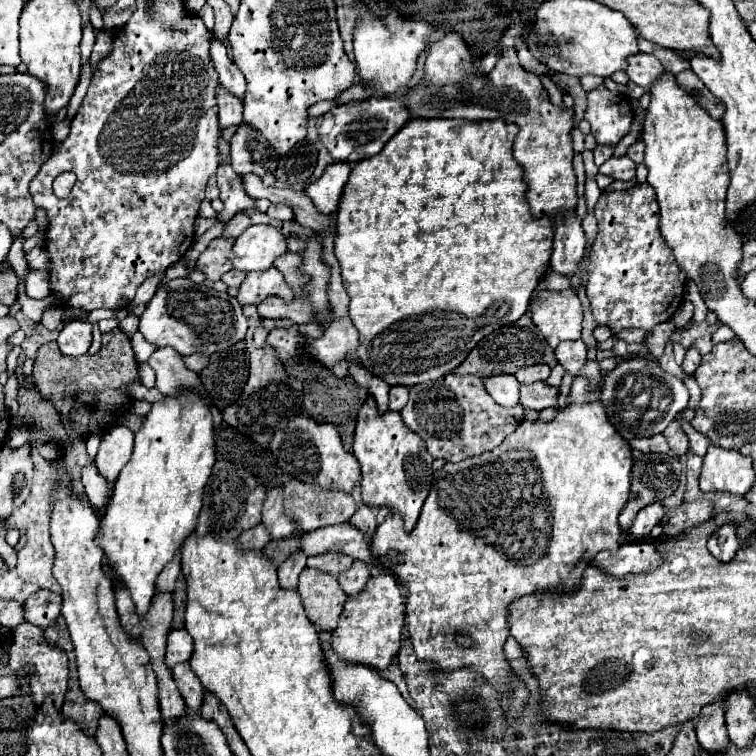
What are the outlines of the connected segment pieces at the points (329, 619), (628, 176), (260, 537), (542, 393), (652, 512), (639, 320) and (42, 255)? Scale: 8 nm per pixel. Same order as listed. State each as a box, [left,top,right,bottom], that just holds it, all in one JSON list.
[[298,568,348,630],[598,156,636,182],[238,524,270,550],[520,382,558,410],[630,502,666,538],[586,182,686,334],[26,246,52,274]]

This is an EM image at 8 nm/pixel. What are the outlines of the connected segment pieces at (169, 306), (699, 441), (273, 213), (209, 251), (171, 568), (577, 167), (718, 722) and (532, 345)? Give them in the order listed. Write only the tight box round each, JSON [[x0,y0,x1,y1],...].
[[140,278,248,356],[675,413,711,457],[266,204,294,220],[198,238,232,282],[156,552,180,592],[574,154,586,196],[696,704,730,754],[454,314,558,378]]

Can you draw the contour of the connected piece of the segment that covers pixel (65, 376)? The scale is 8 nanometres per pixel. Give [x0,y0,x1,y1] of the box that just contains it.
[32,328,140,440]

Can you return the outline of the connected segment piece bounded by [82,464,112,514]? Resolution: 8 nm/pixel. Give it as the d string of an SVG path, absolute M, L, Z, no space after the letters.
M90 464L90 466L86 466L82 470L82 484L86 488L86 496L90 498L90 502L94 506L100 508L98 514L102 514L104 512L104 504L108 502L108 496L112 492L112 482L108 482L104 476L100 476L96 466Z

